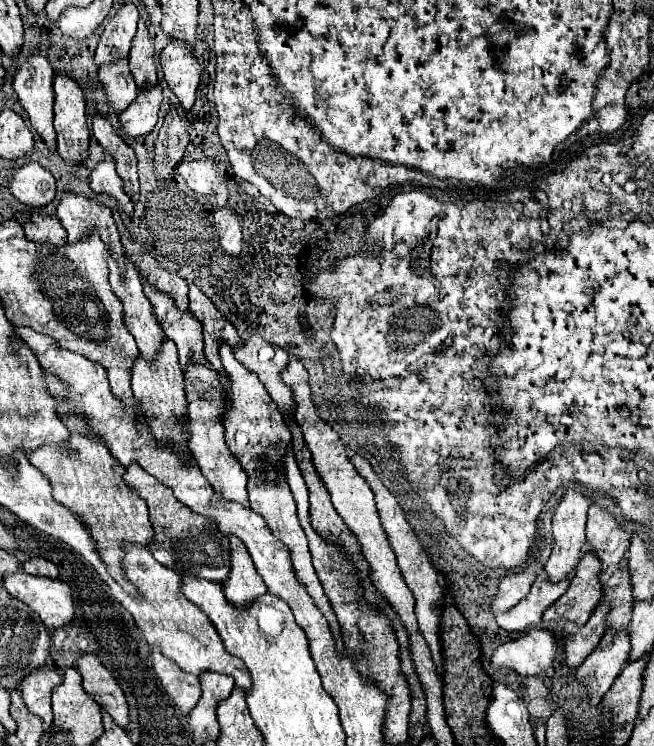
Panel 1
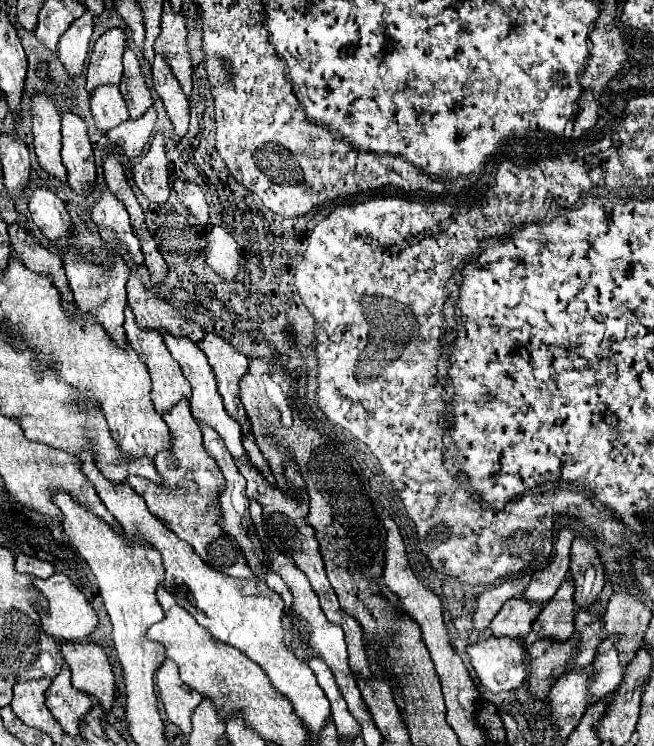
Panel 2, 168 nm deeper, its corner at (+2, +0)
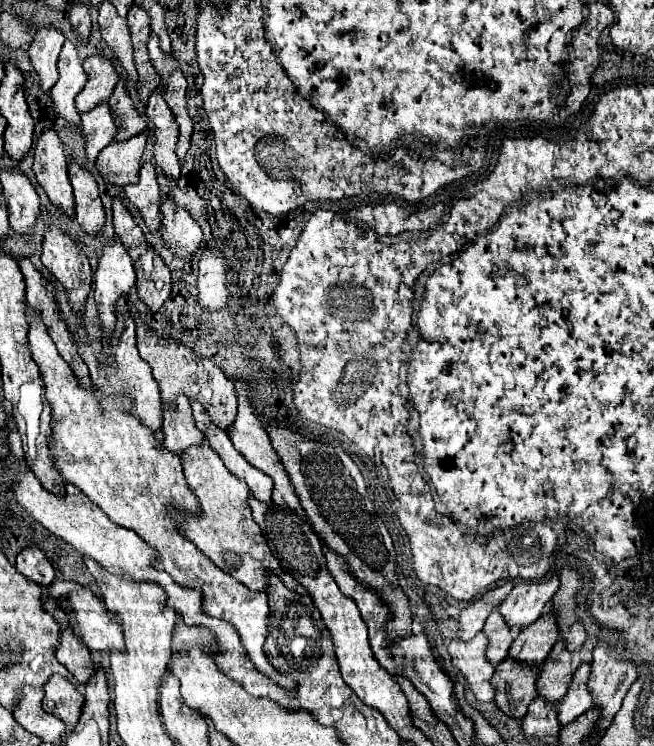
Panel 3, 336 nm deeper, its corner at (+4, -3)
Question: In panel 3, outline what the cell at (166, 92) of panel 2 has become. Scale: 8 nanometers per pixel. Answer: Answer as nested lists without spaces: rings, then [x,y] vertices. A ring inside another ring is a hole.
[[[154,91],[146,105],[146,117],[154,123],[154,165],[168,177],[178,179],[180,177],[180,163],[174,153],[176,139],[178,139],[178,127],[176,119],[170,111],[170,107],[164,101],[164,95],[160,91]]]

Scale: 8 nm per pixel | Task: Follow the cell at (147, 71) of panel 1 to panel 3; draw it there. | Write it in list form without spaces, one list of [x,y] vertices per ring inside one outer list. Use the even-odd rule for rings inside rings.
[[[118,83],[114,87],[114,93],[108,99],[108,105],[110,105],[110,111],[112,111],[114,123],[118,127],[118,133],[116,133],[114,141],[126,141],[134,135],[140,135],[146,129],[146,121],[138,115],[124,83]]]

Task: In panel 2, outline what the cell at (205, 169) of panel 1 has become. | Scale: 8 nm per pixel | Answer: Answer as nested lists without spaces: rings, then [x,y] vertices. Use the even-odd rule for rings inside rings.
[[[176,178],[172,182],[172,188],[178,192],[178,198],[190,208],[192,216],[200,222],[200,224],[208,224],[208,204],[206,204],[206,194],[202,190],[200,184],[190,182],[190,180],[180,180]]]

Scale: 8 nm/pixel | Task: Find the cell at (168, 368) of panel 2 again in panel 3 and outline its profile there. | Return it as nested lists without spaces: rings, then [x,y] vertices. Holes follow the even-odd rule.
[[[178,395],[176,399],[178,407],[172,407],[168,403],[162,405],[162,417],[164,417],[164,445],[168,447],[168,451],[172,451],[174,455],[182,455],[184,451],[188,451],[188,447],[194,447],[198,443],[204,441],[202,431],[198,431],[198,427],[194,425],[194,417],[192,417],[192,407],[190,401],[184,395]]]

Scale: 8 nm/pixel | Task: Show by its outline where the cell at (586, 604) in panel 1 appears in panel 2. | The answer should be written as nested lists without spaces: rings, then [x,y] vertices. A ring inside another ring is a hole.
[[[566,578],[560,590],[550,602],[544,604],[540,616],[534,620],[532,630],[544,638],[568,640],[574,632],[574,588],[570,588],[570,578]]]

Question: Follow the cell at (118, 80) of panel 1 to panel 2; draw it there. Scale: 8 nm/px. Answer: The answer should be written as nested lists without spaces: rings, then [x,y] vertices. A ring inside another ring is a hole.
[[[104,84],[104,86],[94,88],[90,96],[90,108],[96,120],[96,126],[102,132],[108,132],[116,124],[128,120],[126,100],[122,98],[120,88],[116,84]]]

